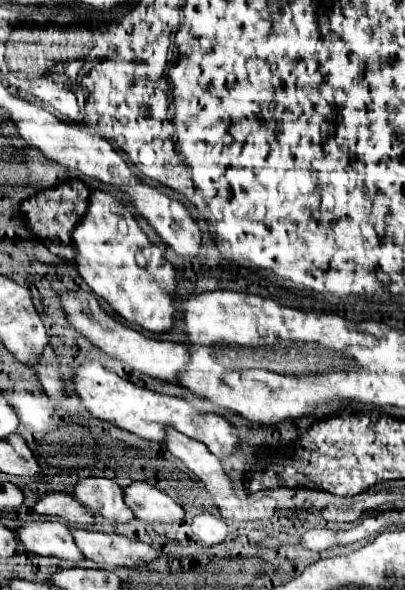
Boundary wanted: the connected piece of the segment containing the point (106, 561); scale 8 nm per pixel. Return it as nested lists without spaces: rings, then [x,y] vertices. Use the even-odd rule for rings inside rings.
[[[69,527],[83,557],[95,561],[103,569],[113,567],[139,567],[147,565],[155,557],[155,549],[139,539],[131,539],[119,533],[87,531]]]

